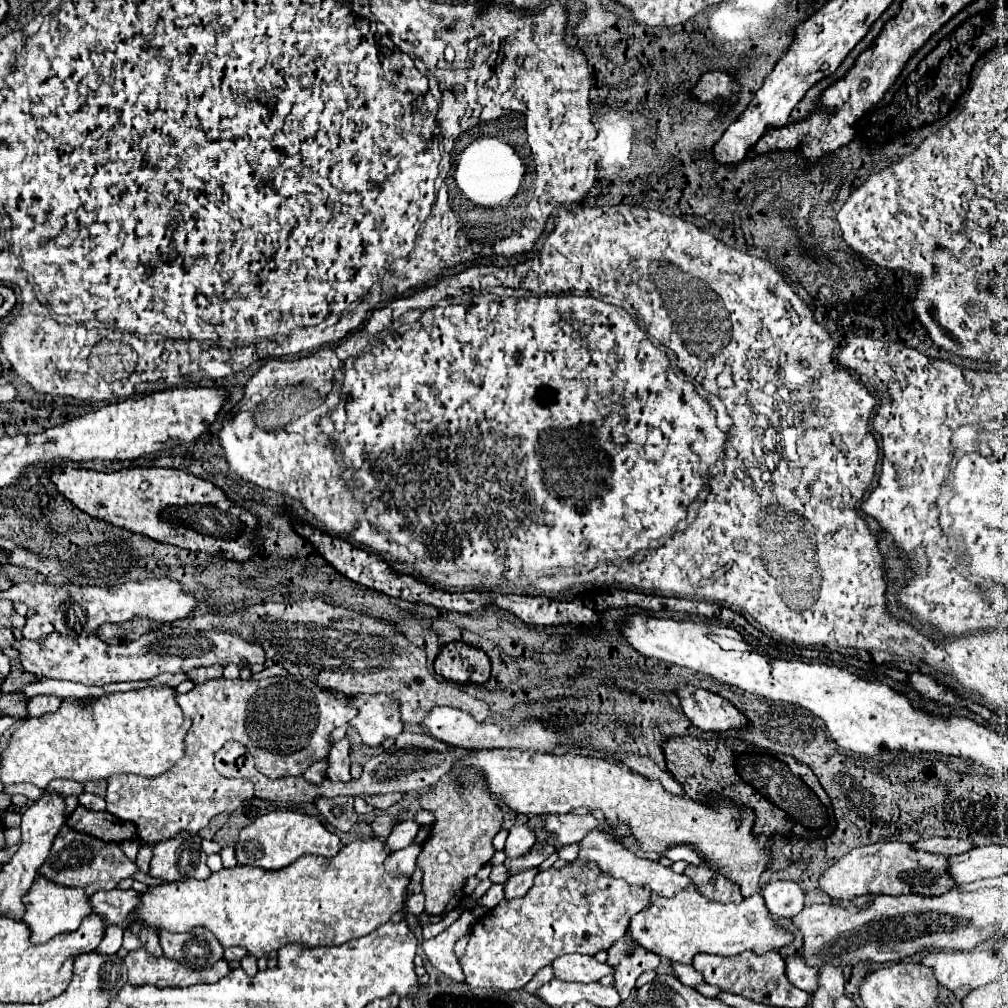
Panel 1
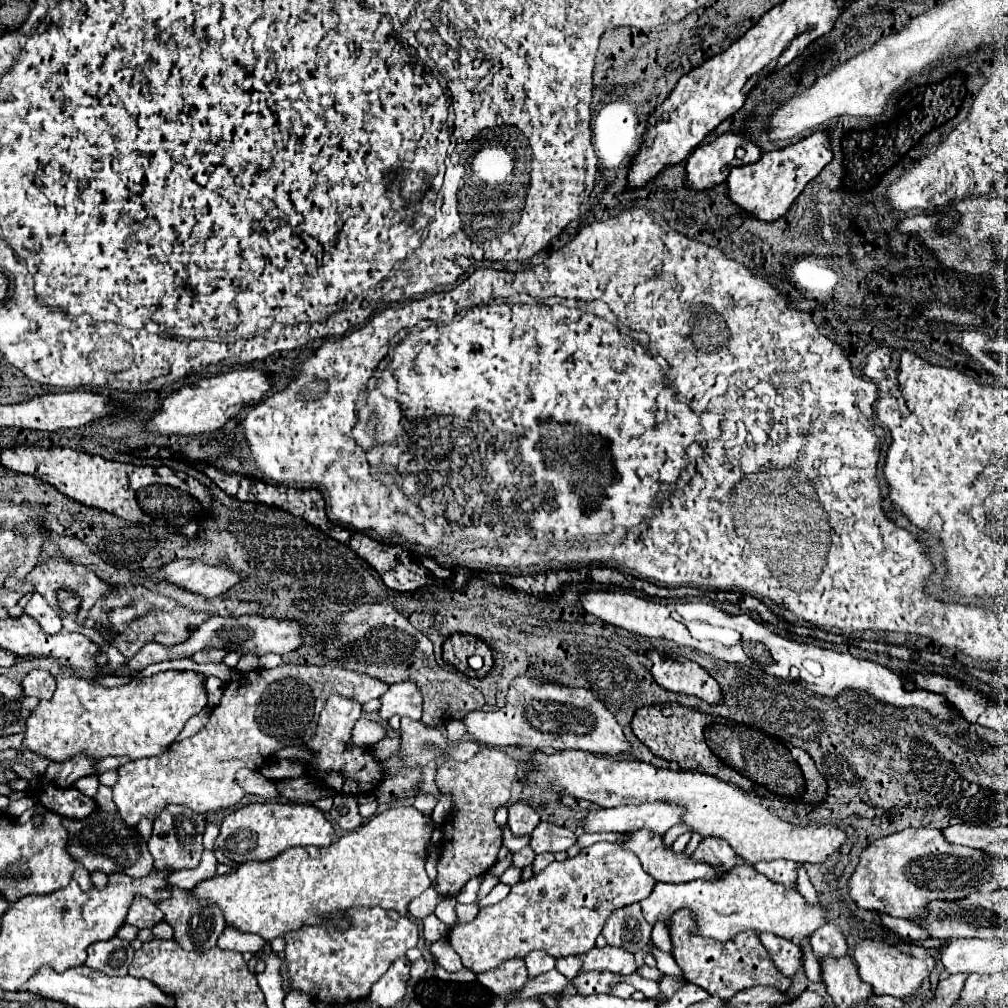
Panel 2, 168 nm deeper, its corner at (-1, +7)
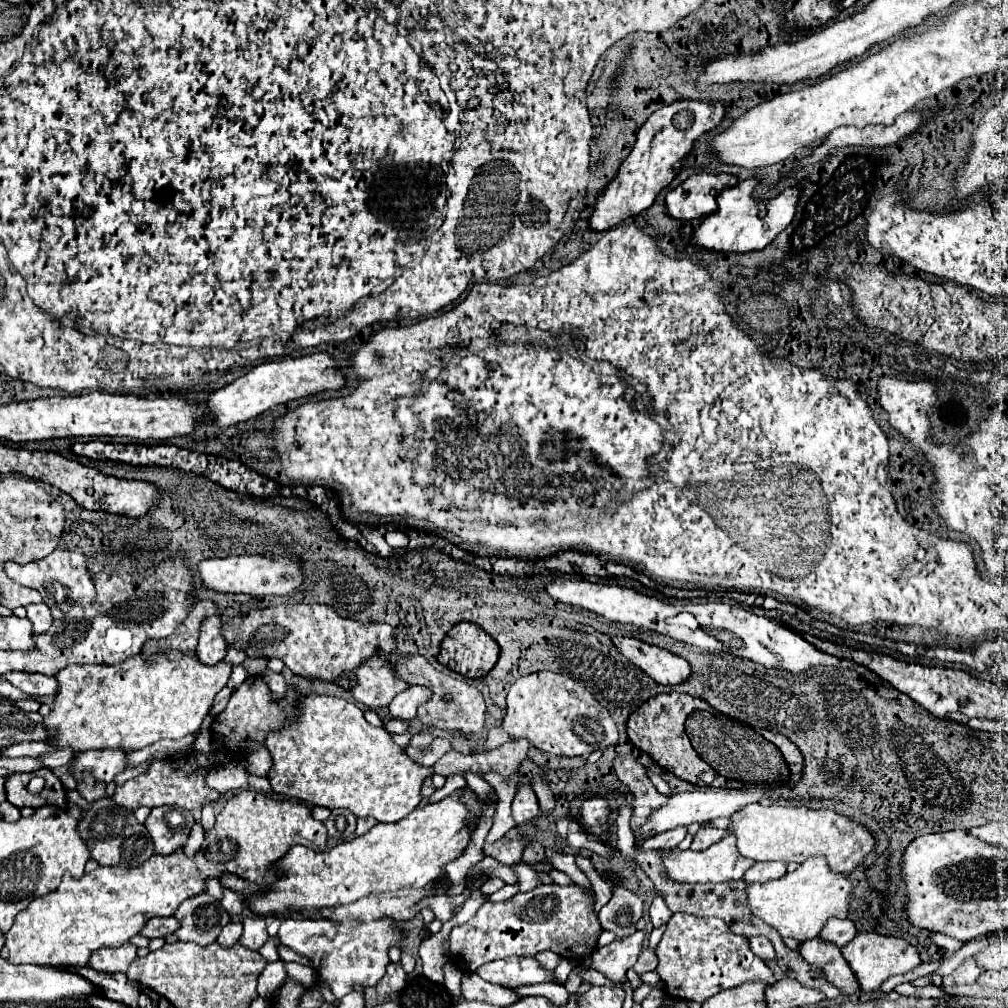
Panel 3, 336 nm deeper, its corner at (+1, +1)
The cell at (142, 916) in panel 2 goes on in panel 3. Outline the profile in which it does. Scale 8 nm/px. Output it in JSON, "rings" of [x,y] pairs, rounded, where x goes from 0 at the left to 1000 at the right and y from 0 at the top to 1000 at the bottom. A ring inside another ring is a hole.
{"rings":[[[156,910],[156,912],[148,912],[148,916],[144,916],[144,920],[140,922],[140,928],[144,930],[164,930],[168,926],[174,926],[178,920],[178,914],[174,910]]]}

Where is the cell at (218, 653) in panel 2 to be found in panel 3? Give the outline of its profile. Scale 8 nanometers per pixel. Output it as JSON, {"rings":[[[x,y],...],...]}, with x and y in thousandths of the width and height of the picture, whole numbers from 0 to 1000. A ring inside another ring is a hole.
{"rings":[[[209,610],[201,616],[199,620],[199,630],[197,630],[197,640],[195,640],[195,654],[203,660],[213,660],[221,656],[225,650],[225,638],[217,628],[219,624],[219,614]]]}

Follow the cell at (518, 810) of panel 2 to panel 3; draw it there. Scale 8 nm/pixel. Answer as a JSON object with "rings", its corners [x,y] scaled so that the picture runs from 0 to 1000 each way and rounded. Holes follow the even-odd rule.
{"rings":[[[525,779],[517,781],[513,785],[511,793],[509,793],[509,813],[511,813],[511,816],[513,818],[527,816],[535,807],[537,807],[537,803],[535,803],[531,785]]]}

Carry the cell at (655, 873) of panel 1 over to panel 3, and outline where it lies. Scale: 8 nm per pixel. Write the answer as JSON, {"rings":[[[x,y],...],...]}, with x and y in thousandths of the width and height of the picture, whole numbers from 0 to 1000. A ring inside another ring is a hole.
{"rings":[[[725,826],[719,828],[717,834],[705,838],[699,844],[676,844],[676,842],[656,842],[656,854],[662,864],[662,868],[668,874],[684,874],[684,876],[695,876],[695,874],[733,874],[737,872],[737,866],[749,856],[747,852],[737,850],[729,840],[729,830]]]}

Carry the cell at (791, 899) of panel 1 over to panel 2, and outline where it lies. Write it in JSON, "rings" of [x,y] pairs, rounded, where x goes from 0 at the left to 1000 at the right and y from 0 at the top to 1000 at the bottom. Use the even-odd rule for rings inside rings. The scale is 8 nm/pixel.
{"rings":[[[771,852],[771,854],[753,854],[747,858],[753,866],[765,870],[765,874],[775,874],[777,878],[789,878],[791,874],[791,860],[787,854]]]}

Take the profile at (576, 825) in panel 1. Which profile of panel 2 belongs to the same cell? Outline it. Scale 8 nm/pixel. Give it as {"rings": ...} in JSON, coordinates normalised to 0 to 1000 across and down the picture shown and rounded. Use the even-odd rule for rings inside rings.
{"rings":[[[648,795],[638,799],[618,799],[618,801],[606,801],[606,803],[594,803],[590,807],[584,807],[578,813],[578,824],[580,826],[592,826],[592,824],[634,824],[634,822],[646,822],[648,826],[658,828],[668,818],[672,818],[678,811],[680,803],[670,797],[662,795]]]}

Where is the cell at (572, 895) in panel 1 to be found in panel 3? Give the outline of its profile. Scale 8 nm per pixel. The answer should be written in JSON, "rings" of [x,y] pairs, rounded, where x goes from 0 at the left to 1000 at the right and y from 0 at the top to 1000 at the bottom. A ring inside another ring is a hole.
{"rings":[[[551,876],[535,878],[497,896],[481,894],[469,912],[449,920],[445,930],[447,955],[459,965],[465,965],[491,951],[501,951],[505,947],[529,949],[535,943],[549,943],[568,953],[578,951],[590,943],[596,926],[588,898],[590,884],[576,882],[572,876],[561,880]]]}

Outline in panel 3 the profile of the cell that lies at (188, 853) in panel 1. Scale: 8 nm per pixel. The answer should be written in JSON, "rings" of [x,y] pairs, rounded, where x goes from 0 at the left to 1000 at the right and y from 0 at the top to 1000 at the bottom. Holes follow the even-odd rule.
{"rings":[[[156,801],[146,811],[146,824],[152,832],[156,848],[170,848],[184,840],[193,811],[189,805],[180,801]]]}

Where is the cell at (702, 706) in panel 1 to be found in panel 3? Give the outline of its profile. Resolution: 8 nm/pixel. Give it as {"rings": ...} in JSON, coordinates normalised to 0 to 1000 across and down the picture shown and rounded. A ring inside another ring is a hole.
{"rings":[[[608,632],[608,638],[624,656],[656,680],[674,680],[686,672],[686,660],[656,642],[642,640],[628,632]]]}

